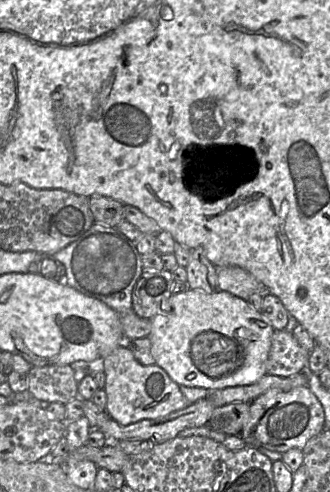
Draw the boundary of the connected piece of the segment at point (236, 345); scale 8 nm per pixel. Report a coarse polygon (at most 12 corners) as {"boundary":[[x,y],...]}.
{"boundary":[[230,292],[174,293],[149,334],[179,386],[267,374],[274,328]]}

